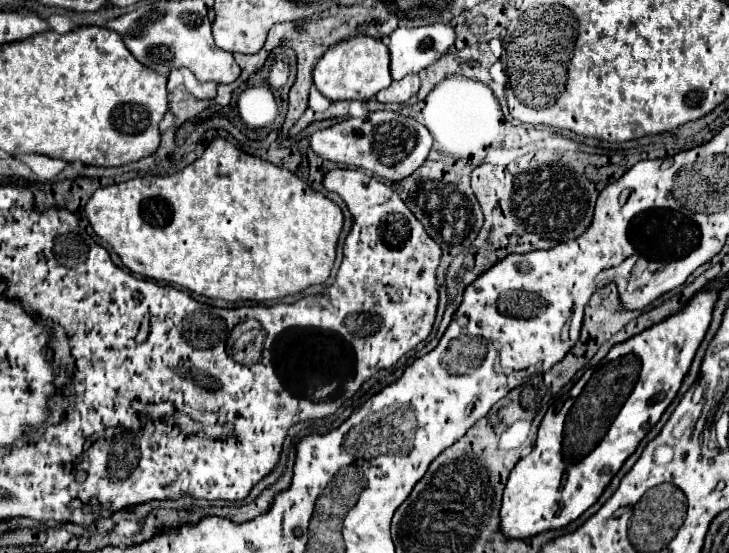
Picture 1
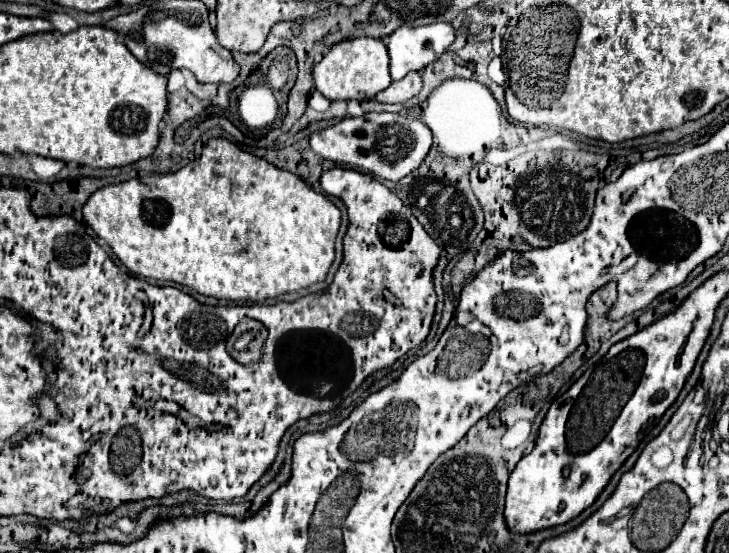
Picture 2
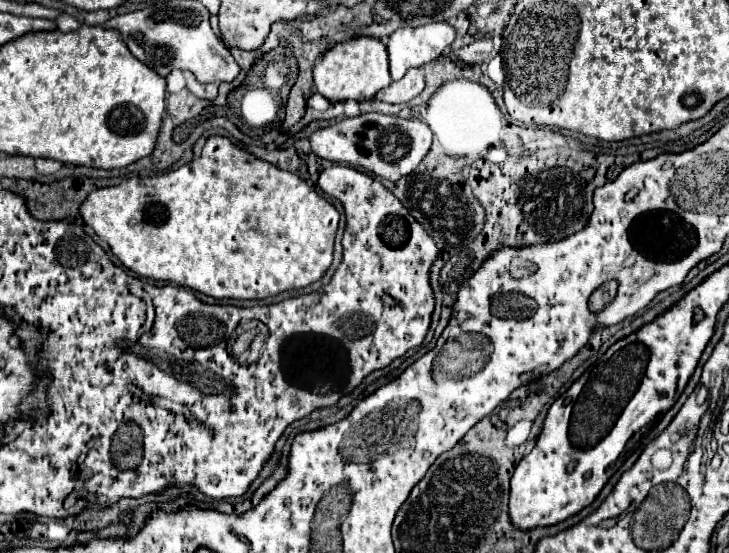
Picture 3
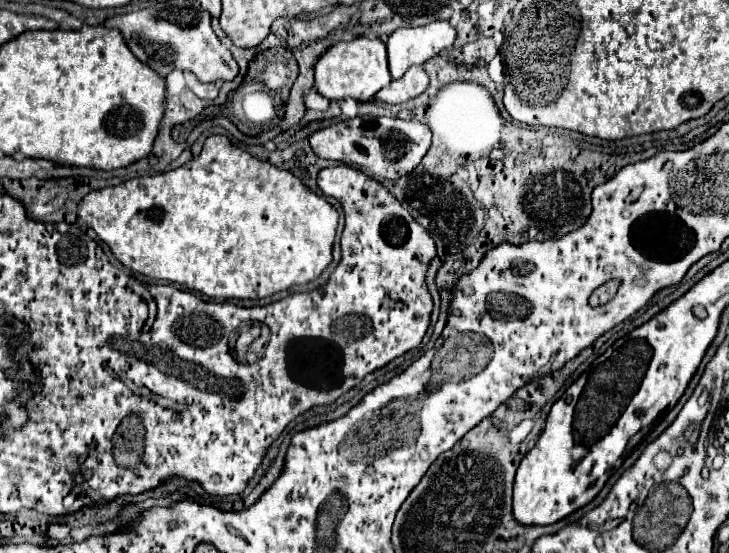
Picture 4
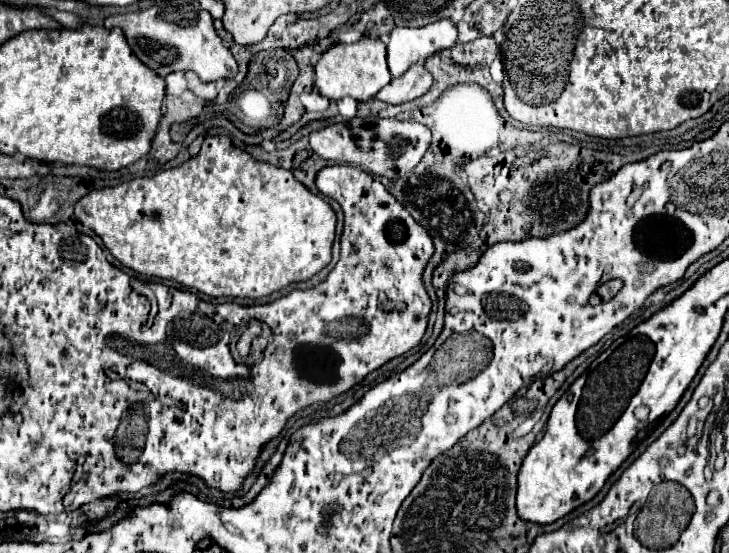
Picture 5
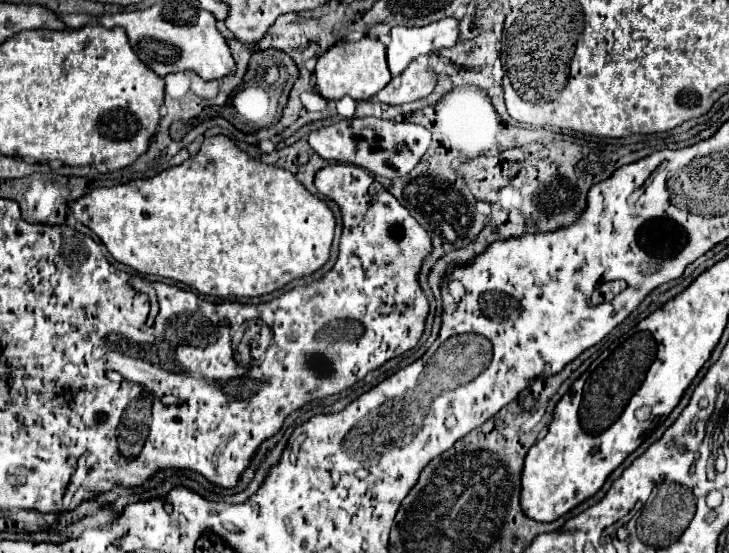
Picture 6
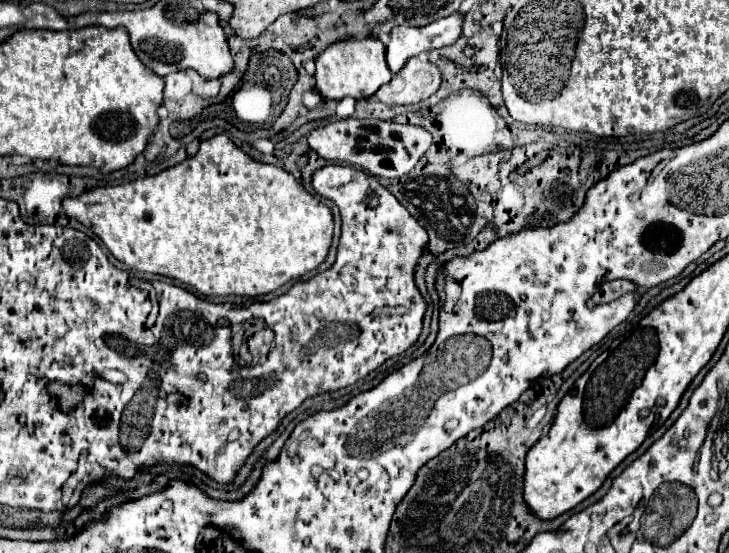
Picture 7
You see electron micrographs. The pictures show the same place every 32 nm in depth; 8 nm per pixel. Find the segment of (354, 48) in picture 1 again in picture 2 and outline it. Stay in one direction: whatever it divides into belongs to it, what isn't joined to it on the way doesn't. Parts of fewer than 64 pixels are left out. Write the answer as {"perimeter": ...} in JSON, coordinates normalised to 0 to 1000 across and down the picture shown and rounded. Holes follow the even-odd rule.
{"perimeter":[[[483,69],[455,83],[431,119],[431,156],[450,181],[508,181],[538,148],[532,130],[532,90],[516,69]]]}

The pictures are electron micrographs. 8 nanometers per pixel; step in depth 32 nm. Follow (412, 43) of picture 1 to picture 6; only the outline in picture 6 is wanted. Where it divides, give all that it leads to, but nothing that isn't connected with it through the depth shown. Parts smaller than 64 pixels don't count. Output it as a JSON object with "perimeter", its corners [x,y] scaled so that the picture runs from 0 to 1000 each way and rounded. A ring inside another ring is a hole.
{"perimeter":[[[626,33],[601,36],[598,43],[587,43],[579,51],[543,47],[535,58],[532,123],[538,137],[546,137],[573,101],[598,94],[604,87],[617,87],[626,76],[628,76],[628,36]]]}

